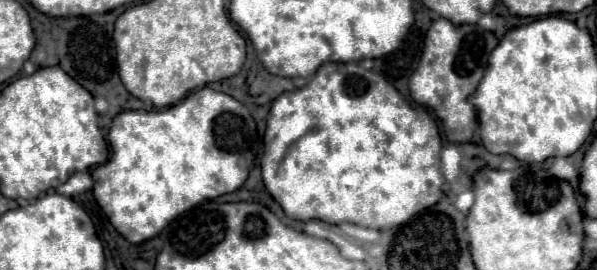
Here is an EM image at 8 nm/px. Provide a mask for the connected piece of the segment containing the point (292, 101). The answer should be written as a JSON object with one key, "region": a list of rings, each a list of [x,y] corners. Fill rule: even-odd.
{"region":[[[325,62],[317,74],[311,78],[311,82],[295,92],[285,92],[281,94],[267,116],[267,132],[265,132],[265,154],[261,160],[261,170],[263,170],[263,182],[269,194],[281,204],[283,212],[289,218],[295,220],[325,220],[329,224],[341,224],[341,222],[351,222],[367,228],[395,228],[405,224],[409,218],[415,214],[435,206],[441,198],[441,186],[445,182],[441,174],[441,164],[439,164],[439,152],[441,152],[441,136],[435,120],[429,116],[427,110],[423,108],[413,108],[409,102],[377,72],[365,70],[359,64],[339,64],[339,62]]]}

